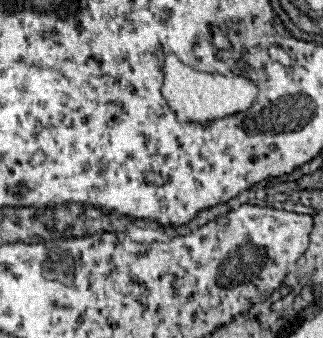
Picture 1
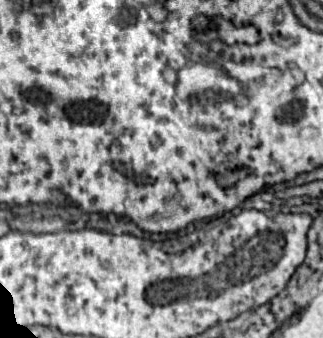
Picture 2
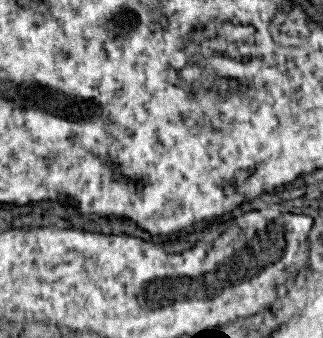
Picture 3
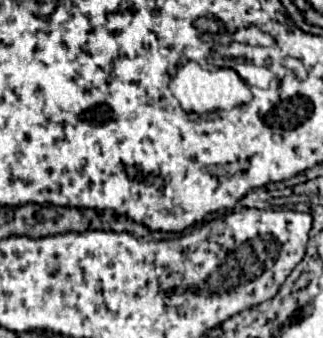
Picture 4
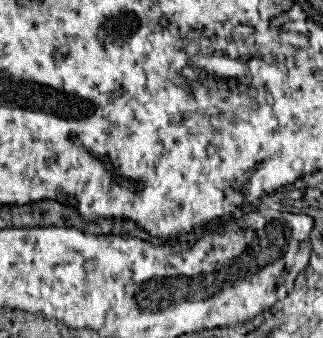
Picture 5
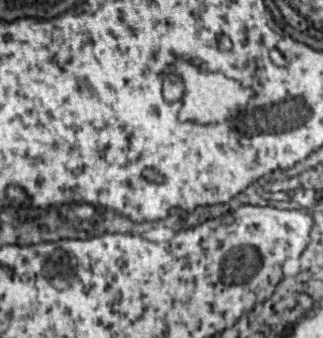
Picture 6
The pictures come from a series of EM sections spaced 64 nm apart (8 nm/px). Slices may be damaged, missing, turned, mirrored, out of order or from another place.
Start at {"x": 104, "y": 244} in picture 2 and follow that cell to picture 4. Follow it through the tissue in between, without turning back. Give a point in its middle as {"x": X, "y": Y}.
{"x": 112, "y": 288}

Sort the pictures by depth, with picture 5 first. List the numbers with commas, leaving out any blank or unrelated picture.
5, 3, 2, 4, 1, 6

